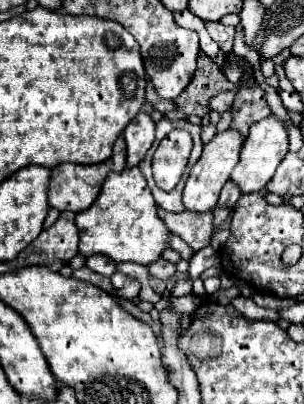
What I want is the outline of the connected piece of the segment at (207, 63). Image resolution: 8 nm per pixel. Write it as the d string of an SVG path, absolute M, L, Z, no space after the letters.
M204 53L198 57L198 69L192 77L192 83L184 89L180 97L174 99L174 105L184 115L202 117L208 109L208 99L222 91L234 91L238 85L230 85L224 71L212 63Z

